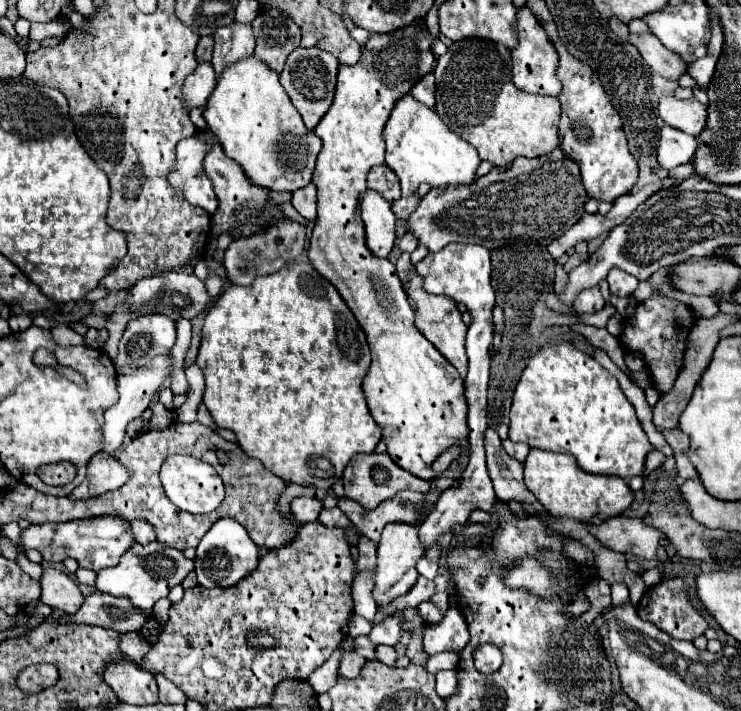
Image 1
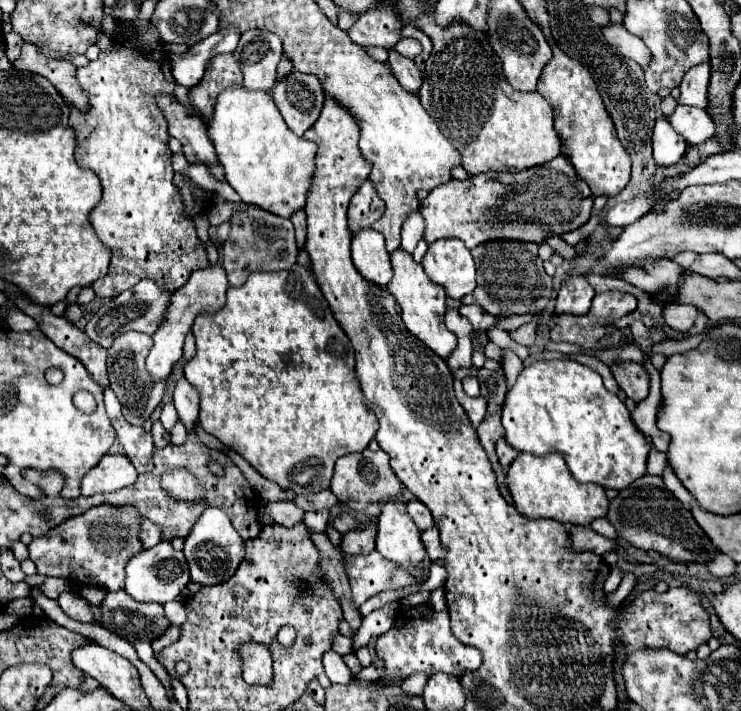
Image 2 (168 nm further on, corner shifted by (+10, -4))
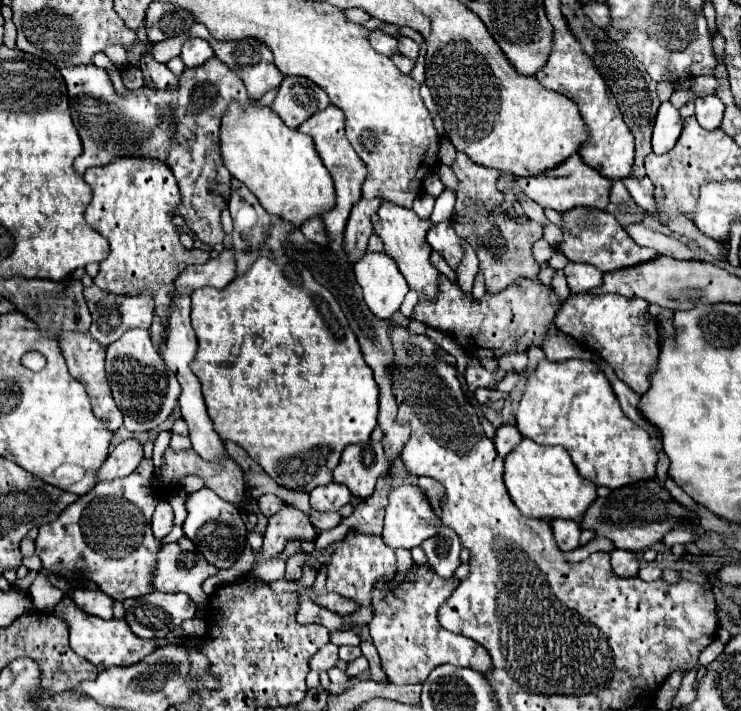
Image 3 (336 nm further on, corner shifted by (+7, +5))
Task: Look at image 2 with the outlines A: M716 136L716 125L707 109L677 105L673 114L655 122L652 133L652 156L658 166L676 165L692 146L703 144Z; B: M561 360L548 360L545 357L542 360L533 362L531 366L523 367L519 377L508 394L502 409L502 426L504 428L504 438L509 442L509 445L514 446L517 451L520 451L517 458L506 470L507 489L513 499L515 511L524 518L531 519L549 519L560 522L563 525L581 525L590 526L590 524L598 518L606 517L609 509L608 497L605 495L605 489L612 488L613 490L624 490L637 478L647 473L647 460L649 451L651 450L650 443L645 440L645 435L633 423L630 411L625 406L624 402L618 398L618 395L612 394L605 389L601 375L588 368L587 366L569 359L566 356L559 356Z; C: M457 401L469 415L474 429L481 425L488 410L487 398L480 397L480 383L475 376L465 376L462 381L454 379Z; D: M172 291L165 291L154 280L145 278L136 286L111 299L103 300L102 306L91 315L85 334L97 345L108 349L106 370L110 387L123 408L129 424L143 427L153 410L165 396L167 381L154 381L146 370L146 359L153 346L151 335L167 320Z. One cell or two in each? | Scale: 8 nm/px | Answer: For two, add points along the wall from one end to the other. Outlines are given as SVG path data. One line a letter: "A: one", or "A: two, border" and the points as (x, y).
A: two, border (667, 117), (666, 119), (669, 124), (689, 147)
B: two, border (520, 452), (543, 454), (557, 451), (570, 473), (579, 481), (596, 483), (604, 489)
C: two, border (462, 381), (461, 387), (468, 395), (479, 397)
D: two, border (150, 336), (140, 330), (124, 331), (114, 339), (109, 348)

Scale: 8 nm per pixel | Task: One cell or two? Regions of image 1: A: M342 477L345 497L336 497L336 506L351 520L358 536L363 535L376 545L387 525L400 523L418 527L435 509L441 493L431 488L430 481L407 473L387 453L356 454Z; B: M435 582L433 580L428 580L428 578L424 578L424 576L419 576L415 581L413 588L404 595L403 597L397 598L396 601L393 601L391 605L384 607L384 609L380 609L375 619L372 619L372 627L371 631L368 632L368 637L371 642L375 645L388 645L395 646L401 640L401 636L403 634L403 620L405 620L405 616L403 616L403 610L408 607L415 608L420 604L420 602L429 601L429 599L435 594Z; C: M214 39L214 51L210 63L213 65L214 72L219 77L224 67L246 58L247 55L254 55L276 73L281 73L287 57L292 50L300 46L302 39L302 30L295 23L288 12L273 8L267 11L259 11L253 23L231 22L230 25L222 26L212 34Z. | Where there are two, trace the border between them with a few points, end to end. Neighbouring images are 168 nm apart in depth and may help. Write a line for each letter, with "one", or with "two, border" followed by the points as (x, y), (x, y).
A: two, border (430, 487), (423, 492), (401, 490), (373, 508), (366, 508), (345, 497)
B: two, border (402, 610), (399, 609), (372, 623)
C: two, border (252, 23), (252, 31), (255, 38), (254, 54)

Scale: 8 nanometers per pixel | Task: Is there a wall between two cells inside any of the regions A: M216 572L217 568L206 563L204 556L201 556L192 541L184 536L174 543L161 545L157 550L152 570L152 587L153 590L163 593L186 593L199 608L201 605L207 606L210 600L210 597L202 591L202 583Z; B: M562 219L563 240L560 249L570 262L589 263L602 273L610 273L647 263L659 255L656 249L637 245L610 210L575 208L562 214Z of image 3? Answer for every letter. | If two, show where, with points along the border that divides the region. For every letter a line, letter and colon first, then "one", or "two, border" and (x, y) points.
A: one
B: one

